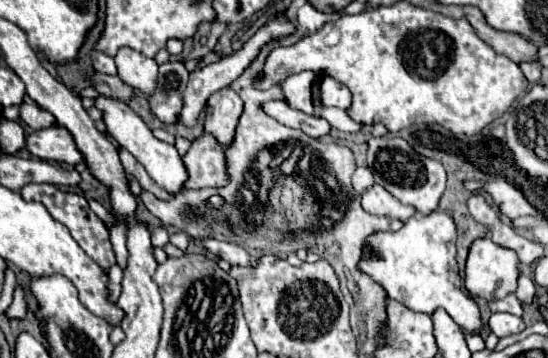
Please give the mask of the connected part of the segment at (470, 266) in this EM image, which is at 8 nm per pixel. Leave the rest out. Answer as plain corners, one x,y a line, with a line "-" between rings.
476,238
474,244
470,246
468,252
468,262
466,262
466,278
464,286
474,298
484,298
486,302
500,300
516,290
516,280
518,280
518,256
504,248
494,244
490,238

